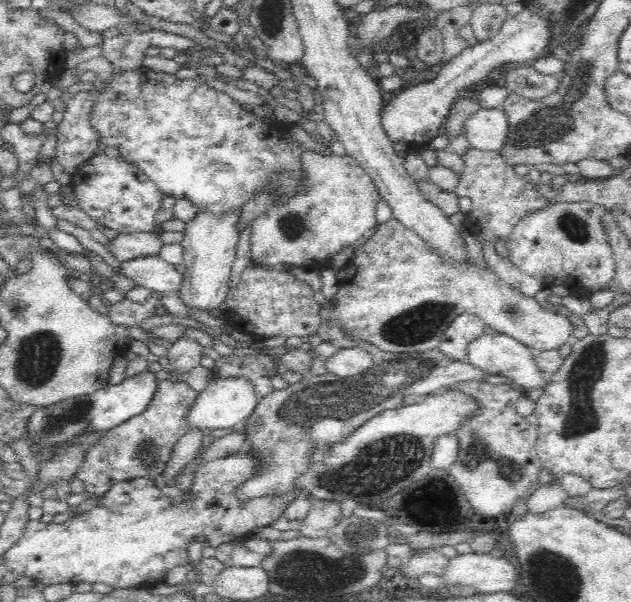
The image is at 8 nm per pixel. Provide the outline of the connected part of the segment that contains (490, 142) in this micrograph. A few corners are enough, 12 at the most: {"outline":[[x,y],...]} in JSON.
{"outline":[[479,107],[464,121],[469,145],[504,150],[509,119]]}

